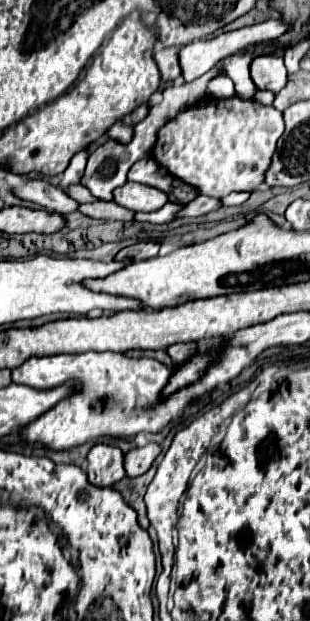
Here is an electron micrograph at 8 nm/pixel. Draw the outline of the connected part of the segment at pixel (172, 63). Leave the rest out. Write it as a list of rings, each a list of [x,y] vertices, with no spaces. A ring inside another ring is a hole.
[[[158,48],[154,58],[156,58],[156,64],[160,68],[164,82],[172,82],[182,76],[180,64],[178,64],[178,48]]]

